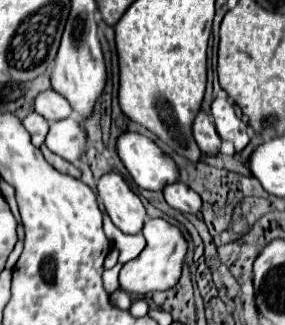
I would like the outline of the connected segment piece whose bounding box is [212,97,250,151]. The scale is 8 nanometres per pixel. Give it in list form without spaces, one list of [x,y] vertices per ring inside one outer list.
[[[218,97],[214,99],[212,117],[222,141],[230,141],[236,147],[236,151],[242,151],[248,145],[250,139],[246,133],[246,123],[238,119],[234,107],[226,99],[218,99]]]

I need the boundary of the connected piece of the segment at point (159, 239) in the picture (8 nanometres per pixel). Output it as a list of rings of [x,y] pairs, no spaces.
[[[148,219],[144,223],[142,233],[146,237],[146,247],[142,249],[142,253],[136,259],[128,261],[122,267],[120,287],[126,293],[134,293],[134,295],[146,295],[146,293],[172,289],[182,275],[182,263],[184,263],[184,257],[188,251],[188,243],[186,243],[182,231],[164,219]]]

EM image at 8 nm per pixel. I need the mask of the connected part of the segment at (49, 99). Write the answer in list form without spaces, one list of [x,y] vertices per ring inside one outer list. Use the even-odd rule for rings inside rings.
[[[48,89],[48,91],[40,91],[34,99],[34,113],[42,115],[48,123],[58,121],[58,119],[66,119],[72,109],[68,107],[68,101],[62,95],[56,95],[56,91]]]

